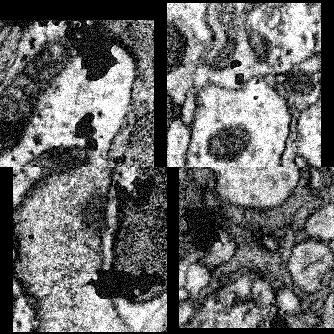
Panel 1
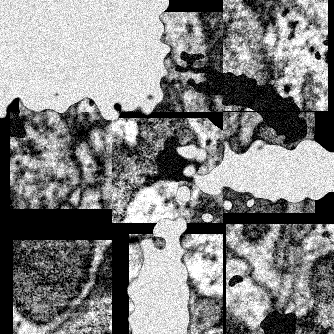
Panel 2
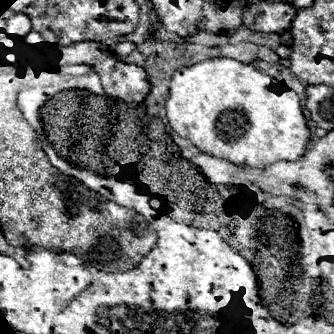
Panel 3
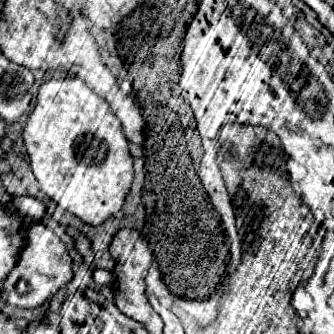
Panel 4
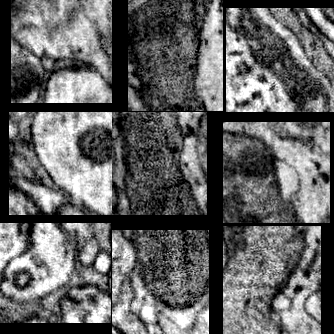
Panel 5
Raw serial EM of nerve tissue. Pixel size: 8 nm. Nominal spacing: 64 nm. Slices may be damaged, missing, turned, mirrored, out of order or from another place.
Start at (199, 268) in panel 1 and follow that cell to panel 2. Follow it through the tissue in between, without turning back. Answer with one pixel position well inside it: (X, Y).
(95, 134)

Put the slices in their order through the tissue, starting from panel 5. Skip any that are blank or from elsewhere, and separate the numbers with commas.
5, 4, 3, 2, 1

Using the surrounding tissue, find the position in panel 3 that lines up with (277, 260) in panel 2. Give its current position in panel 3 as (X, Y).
(297, 185)

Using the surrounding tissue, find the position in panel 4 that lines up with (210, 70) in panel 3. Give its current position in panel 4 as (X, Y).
(66, 200)

